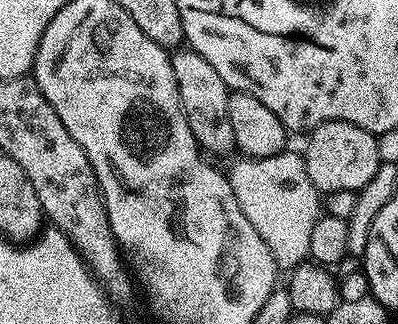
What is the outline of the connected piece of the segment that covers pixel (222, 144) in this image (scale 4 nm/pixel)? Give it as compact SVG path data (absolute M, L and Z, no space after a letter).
M179 48L171 54L173 76L177 76L177 92L185 120L189 120L189 132L197 140L199 149L211 154L227 154L235 150L233 124L229 124L229 96L225 80L213 69L213 64L205 60L197 51L190 48Z

